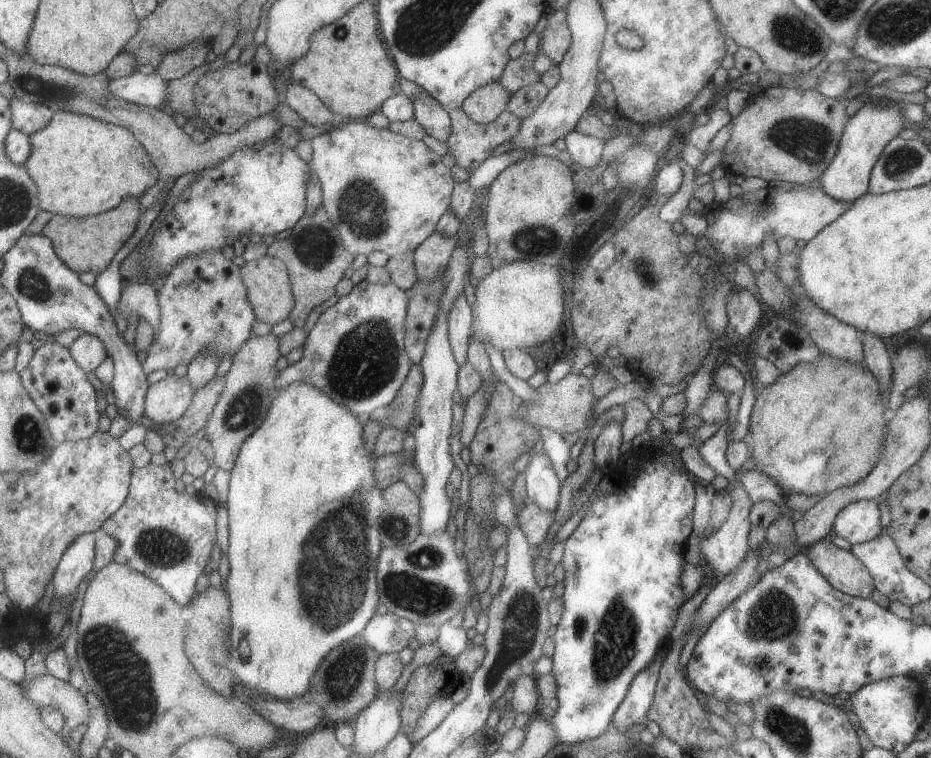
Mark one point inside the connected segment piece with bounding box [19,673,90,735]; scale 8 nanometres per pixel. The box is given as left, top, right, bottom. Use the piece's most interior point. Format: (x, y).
(46, 690)

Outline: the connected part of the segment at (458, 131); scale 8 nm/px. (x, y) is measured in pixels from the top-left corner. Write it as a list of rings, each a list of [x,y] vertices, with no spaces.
[[[460,108],[448,111],[447,115],[450,118],[450,134],[445,140],[446,154],[454,156],[455,164],[470,173],[479,166],[479,163],[492,156],[491,153],[493,153],[495,146],[509,141],[520,131],[520,118],[507,110],[501,112],[495,120],[484,125],[473,122]]]

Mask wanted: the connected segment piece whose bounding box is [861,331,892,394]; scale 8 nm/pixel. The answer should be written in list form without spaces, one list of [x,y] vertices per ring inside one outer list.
[[[867,331],[861,334],[864,366],[876,376],[882,390],[881,394],[883,394],[890,387],[892,373],[891,361],[885,351],[885,344],[876,334]]]

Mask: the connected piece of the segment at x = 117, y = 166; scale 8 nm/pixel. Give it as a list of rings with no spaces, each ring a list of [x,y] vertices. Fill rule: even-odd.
[[[53,111],[47,126],[29,136],[30,153],[22,164],[37,187],[38,210],[83,218],[115,208],[125,195],[138,198],[158,178],[146,150],[126,128],[74,112]]]

